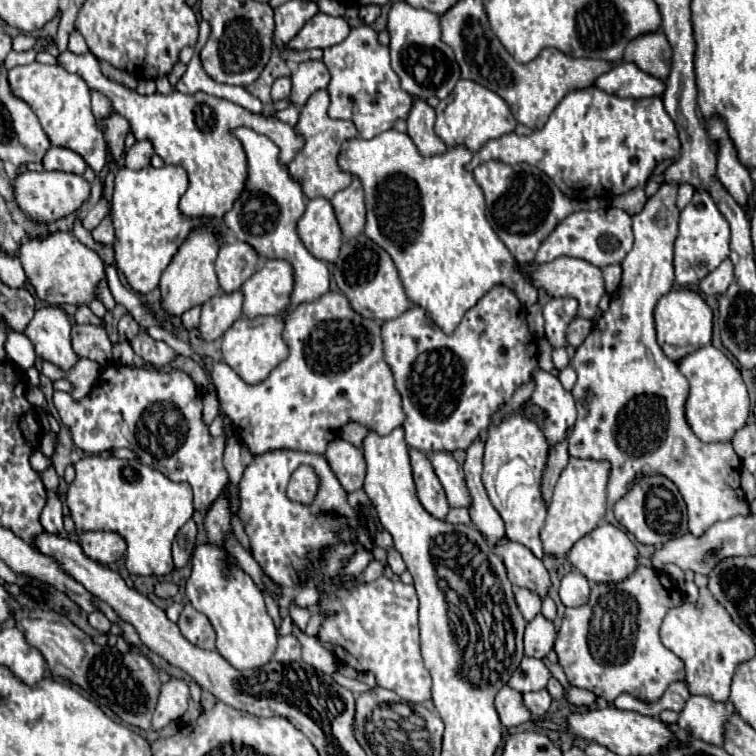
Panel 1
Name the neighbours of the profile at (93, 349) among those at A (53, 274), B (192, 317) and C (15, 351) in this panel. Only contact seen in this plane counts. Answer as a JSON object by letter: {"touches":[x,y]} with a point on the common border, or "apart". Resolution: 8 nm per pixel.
{"A":"apart","B":"apart","C":"apart"}

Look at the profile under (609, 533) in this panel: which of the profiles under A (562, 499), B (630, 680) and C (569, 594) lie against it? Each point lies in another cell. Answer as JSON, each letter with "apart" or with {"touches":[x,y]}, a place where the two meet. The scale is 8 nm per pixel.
{"A":{"touches":[581,537]},"B":{"touches":[616,581]},"C":{"touches":[582,573]}}

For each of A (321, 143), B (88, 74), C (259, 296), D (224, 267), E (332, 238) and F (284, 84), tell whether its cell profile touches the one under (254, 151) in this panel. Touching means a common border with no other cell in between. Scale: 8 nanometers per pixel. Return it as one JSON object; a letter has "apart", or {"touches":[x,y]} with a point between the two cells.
{"A":{"touches":[297,179]},"B":{"touches":[246,159]},"C":{"touches":[292,274]},"D":{"touches":[250,244]},"E":{"touches":[303,242]},"F":"apart"}

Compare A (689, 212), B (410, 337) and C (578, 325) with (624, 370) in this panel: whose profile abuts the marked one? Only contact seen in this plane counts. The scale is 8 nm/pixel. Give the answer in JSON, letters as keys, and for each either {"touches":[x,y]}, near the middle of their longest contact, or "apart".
{"A":{"touches":[673,248]},"B":{"touches":[576,413]},"C":{"touches":[587,335]}}

